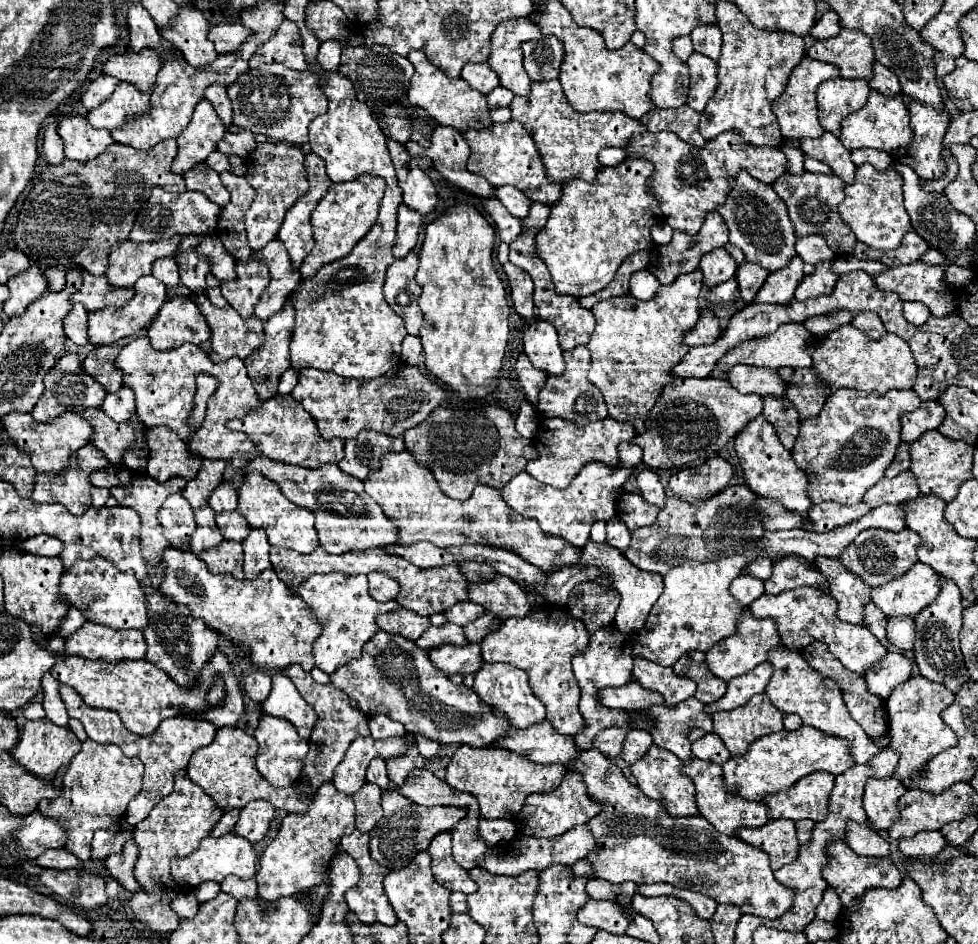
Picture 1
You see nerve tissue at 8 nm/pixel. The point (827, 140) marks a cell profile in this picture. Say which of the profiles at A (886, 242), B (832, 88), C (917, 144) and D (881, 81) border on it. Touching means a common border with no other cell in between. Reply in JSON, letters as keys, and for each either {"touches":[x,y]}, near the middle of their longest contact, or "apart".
{"A":{"touches":[854,177]},"B":{"touches":[832,133]},"C":"apart","D":"apart"}

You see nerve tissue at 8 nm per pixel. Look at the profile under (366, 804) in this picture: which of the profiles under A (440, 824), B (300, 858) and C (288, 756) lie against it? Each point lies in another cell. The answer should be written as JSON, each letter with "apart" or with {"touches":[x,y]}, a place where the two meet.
{"A":{"touches":[382,810]},"B":{"touches":[355,811]},"C":"apart"}

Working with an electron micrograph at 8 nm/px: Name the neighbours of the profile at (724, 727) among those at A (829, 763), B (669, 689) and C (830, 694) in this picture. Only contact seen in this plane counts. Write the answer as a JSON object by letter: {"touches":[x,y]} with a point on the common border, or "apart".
{"A":{"touches":[756,740]},"B":"apart","C":{"touches":[773,704]}}

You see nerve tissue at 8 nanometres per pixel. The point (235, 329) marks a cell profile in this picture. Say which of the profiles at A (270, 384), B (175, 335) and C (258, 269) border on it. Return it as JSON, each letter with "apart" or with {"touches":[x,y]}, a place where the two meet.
{"A":{"touches":[261,344]},"B":{"touches":[203,315]},"C":{"touches":[240,314]}}

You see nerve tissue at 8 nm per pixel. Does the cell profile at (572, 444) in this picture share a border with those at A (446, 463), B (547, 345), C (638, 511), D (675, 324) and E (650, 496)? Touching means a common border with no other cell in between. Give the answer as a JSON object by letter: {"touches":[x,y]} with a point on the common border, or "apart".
{"A":{"touches":[533,458]},"B":"apart","C":"apart","D":{"touches":[618,420]},"E":"apart"}

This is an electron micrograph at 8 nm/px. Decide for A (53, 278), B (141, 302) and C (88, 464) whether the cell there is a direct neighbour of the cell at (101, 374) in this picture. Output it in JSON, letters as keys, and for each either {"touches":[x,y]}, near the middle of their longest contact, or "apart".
{"A":"apart","B":{"touches":[107,344]},"C":"apart"}

